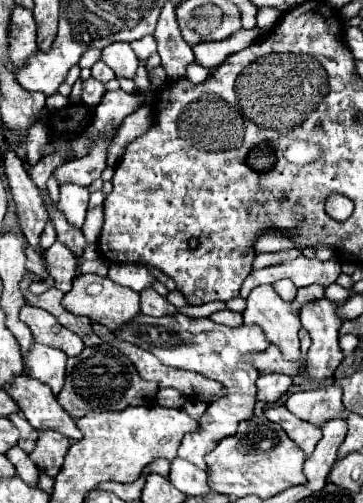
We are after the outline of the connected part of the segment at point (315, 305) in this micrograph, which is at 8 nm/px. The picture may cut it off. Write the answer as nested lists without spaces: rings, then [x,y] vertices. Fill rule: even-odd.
[[[327,297],[309,301],[301,307],[301,323],[313,341],[307,353],[307,377],[311,379],[331,377],[343,359],[337,343],[343,319],[337,311],[339,305]]]

